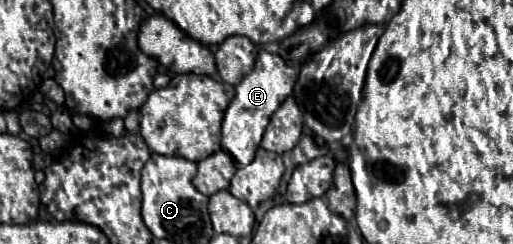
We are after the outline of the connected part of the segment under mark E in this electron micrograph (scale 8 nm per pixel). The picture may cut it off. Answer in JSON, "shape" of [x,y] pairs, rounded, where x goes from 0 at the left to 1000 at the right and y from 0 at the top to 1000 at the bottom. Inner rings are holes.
{"shape":[[[507,209],[491,299],[483,299],[460,348],[460,389],[456,389],[452,422],[444,430],[444,447],[437,463],[437,496],[433,496],[429,578],[433,578],[433,602],[456,643],[456,660],[464,660],[468,676],[483,676],[495,652],[495,627],[511,578],[511,545],[515,545],[519,512],[526,504],[530,463],[569,381],[577,307],[581,307],[581,291],[573,275],[558,266],[558,250],[550,234]]]}

